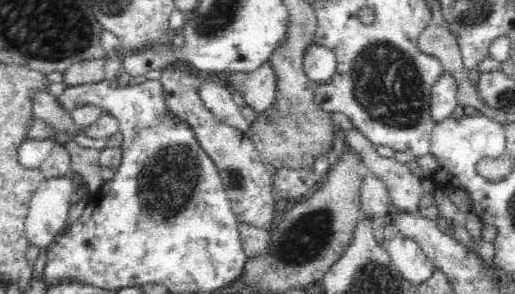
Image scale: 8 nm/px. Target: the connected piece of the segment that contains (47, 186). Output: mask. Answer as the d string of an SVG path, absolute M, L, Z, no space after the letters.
M63 176L49 178L43 181L33 193L30 200L29 213L25 219L25 239L30 245L40 247L40 250L55 243L57 235L64 231L64 225L68 221L68 213L72 206L73 193L77 191L73 187L73 180Z

